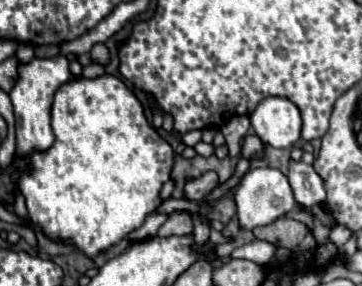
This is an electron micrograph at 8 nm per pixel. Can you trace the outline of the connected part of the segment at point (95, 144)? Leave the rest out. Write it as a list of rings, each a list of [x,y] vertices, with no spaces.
[[[117,76],[71,78],[61,84],[53,100],[55,142],[43,152],[27,154],[27,166],[21,170],[17,186],[27,200],[27,212],[49,238],[67,238],[87,256],[111,248],[159,206],[159,190],[169,180],[173,166],[171,146],[149,126],[143,106],[131,88]]]

